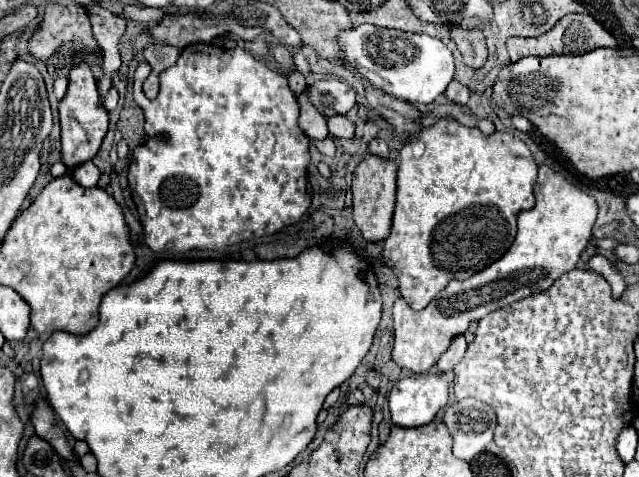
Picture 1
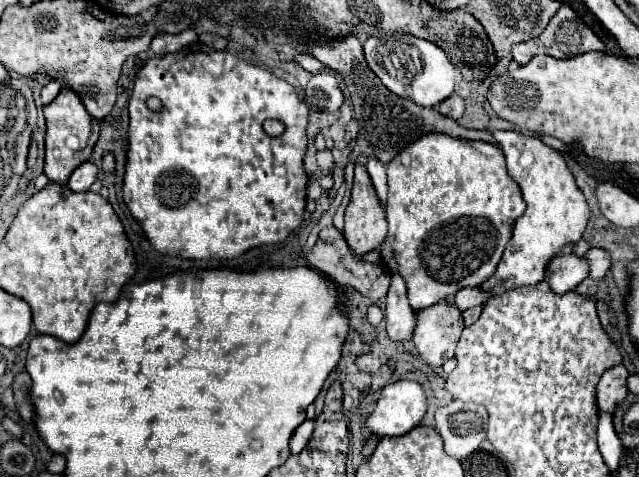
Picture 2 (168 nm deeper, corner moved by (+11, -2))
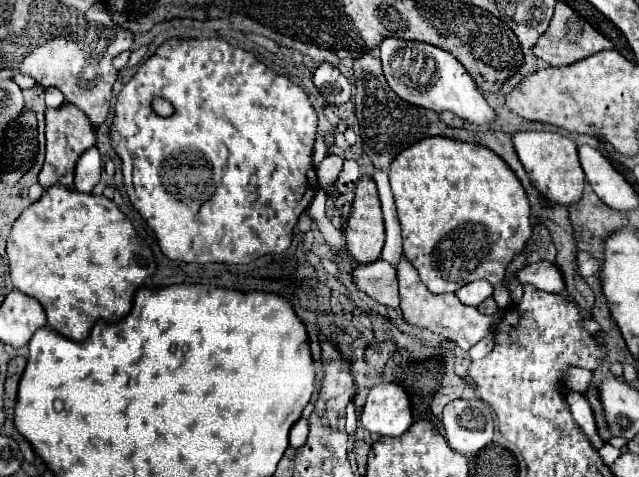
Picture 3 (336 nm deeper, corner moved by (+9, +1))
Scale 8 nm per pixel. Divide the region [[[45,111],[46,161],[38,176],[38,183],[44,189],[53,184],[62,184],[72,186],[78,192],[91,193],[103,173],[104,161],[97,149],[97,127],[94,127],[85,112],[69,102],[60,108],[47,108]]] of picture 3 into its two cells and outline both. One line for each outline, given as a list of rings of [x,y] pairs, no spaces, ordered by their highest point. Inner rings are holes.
[[[65,102],[60,108],[47,108],[45,111],[46,161],[44,161],[37,181],[44,189],[53,184],[72,186],[75,166],[80,156],[86,150],[97,147],[97,127],[94,127],[85,112],[69,102]]]
[[[97,147],[86,150],[76,163],[72,188],[78,192],[91,193],[101,180],[103,162]]]

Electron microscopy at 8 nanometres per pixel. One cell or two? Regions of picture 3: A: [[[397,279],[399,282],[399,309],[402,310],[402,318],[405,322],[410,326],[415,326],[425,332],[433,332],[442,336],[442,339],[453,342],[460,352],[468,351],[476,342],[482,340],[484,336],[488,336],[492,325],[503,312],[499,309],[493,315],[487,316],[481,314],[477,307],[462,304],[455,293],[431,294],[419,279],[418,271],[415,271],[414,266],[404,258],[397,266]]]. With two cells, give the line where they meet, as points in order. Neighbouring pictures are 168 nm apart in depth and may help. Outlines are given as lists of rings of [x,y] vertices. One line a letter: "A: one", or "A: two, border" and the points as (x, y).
A: one

